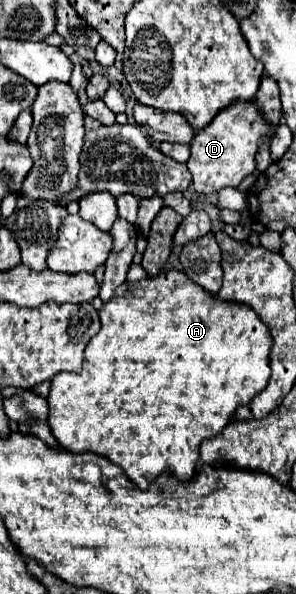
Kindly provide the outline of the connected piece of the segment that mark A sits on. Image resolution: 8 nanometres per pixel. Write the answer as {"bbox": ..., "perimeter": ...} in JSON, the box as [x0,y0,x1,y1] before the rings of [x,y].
{"bbox":[47,269,271,489],"perimeter":[[[171,269],[171,271],[161,271],[157,277],[147,277],[137,283],[123,283],[115,289],[115,295],[103,303],[101,311],[101,331],[89,341],[85,347],[85,361],[81,373],[59,373],[51,381],[51,393],[47,397],[51,417],[49,417],[49,427],[59,445],[71,453],[97,453],[107,457],[109,461],[121,465],[121,469],[127,473],[127,477],[139,487],[139,489],[149,489],[149,485],[163,475],[165,471],[171,471],[171,475],[179,481],[187,481],[193,475],[195,469],[195,455],[199,451],[199,445],[203,439],[211,439],[215,435],[221,435],[223,429],[233,421],[231,417],[235,415],[235,409],[241,405],[247,405],[255,395],[259,395],[269,381],[271,375],[271,331],[267,325],[257,317],[255,309],[251,309],[245,303],[237,301],[223,301],[197,283],[193,283],[183,271]]]}

